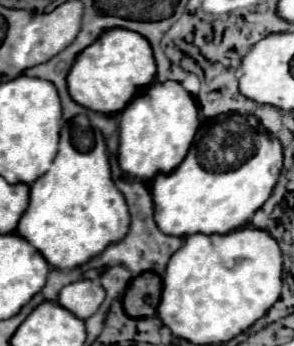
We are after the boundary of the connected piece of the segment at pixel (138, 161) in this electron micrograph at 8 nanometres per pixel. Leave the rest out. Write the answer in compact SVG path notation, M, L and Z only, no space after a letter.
M173 80L153 82L147 86L143 94L133 98L129 106L121 114L119 122L119 166L121 170L141 178L151 180L159 172L175 170L197 132L199 126L199 110L195 106L193 96Z

